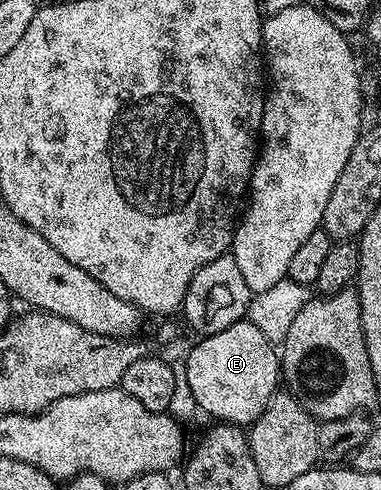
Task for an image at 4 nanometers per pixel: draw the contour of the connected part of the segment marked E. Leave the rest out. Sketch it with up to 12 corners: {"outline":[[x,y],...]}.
{"outline":[[251,321],[183,358],[202,415],[248,427],[278,393],[278,351]]}

